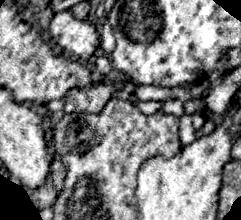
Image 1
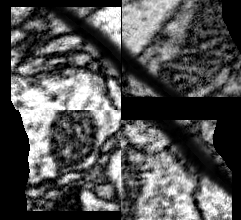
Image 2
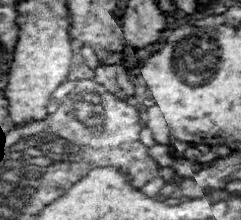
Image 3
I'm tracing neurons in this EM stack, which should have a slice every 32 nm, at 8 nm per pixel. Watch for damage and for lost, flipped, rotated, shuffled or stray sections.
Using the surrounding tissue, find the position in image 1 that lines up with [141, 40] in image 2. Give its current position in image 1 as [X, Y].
[144, 189]

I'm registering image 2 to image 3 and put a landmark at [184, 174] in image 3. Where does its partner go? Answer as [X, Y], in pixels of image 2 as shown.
[86, 54]

